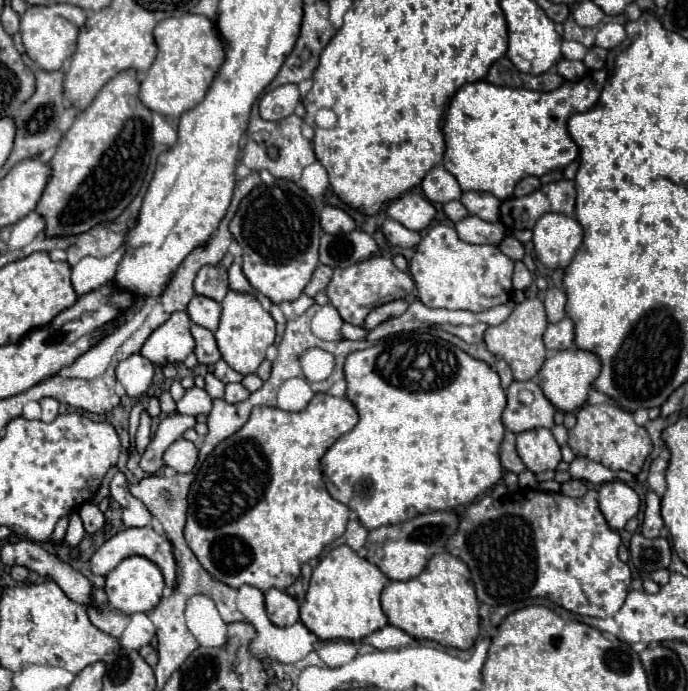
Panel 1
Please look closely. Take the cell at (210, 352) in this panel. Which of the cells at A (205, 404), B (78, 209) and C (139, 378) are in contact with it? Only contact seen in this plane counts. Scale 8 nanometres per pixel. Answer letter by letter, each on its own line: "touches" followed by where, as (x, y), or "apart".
A: apart
B: apart
C: apart

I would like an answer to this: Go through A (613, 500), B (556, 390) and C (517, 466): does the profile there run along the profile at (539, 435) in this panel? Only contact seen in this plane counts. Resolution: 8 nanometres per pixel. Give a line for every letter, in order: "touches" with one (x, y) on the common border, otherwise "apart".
A: apart
B: apart
C: touches (517, 453)

